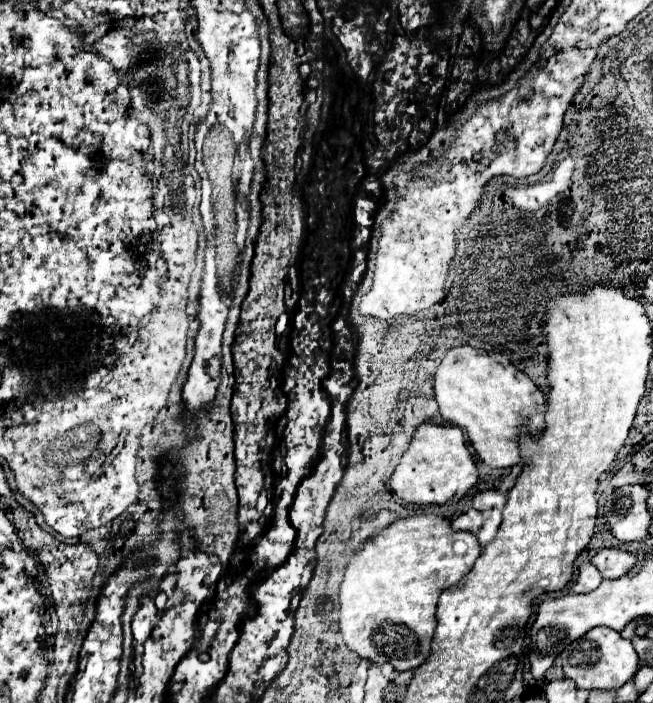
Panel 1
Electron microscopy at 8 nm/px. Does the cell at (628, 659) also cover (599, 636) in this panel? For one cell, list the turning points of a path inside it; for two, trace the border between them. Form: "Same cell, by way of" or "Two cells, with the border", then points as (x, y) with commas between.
Same cell, by way of (609, 656)

